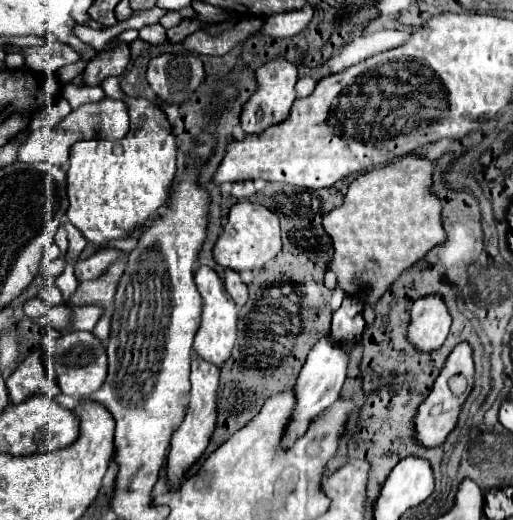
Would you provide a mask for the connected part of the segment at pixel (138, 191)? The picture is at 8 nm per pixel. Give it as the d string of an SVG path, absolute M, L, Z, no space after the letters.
M117 78L103 80L103 90L107 98L123 100L127 104L131 128L125 138L117 142L75 142L71 146L71 164L67 170L67 218L97 248L103 248L111 238L125 238L125 234L143 226L151 214L157 214L157 210L167 202L165 198L169 194L177 162L177 140L163 108L145 98L127 96L119 88Z

